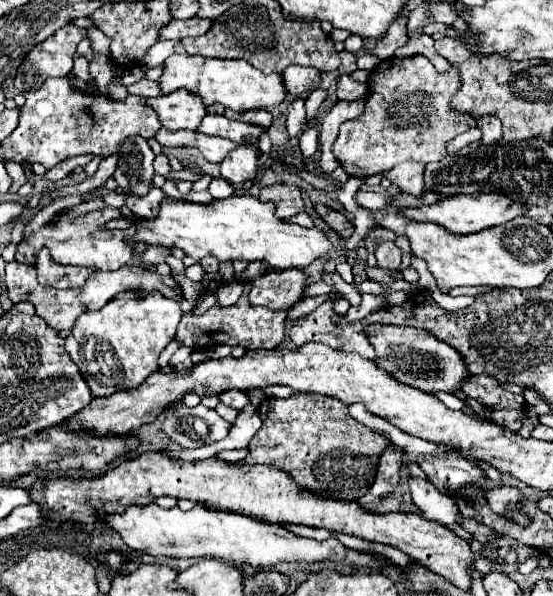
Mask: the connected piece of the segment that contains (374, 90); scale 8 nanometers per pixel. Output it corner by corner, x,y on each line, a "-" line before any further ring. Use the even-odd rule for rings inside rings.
424,56
388,58
376,66
368,78
368,100
364,112
340,126
340,134
332,146
342,168
356,178
382,174
404,160
438,162
446,156
446,144
476,126
468,114
456,114
448,106
452,94
460,88
456,66
446,74
438,74

